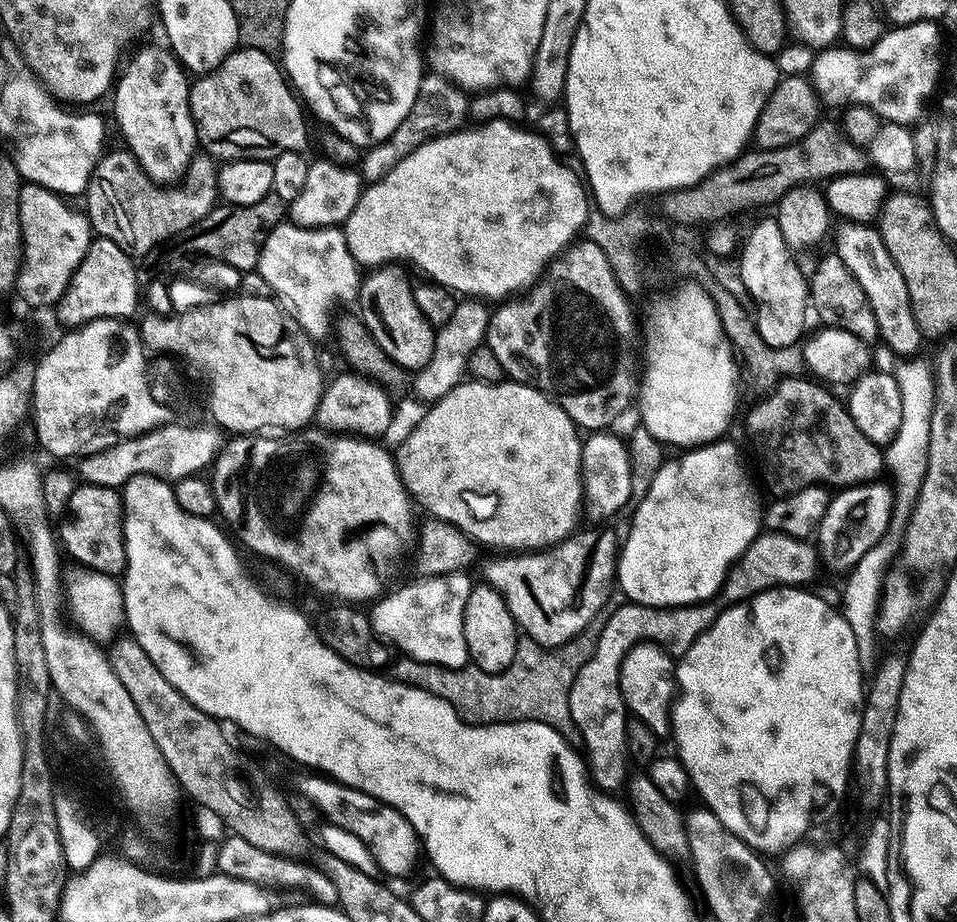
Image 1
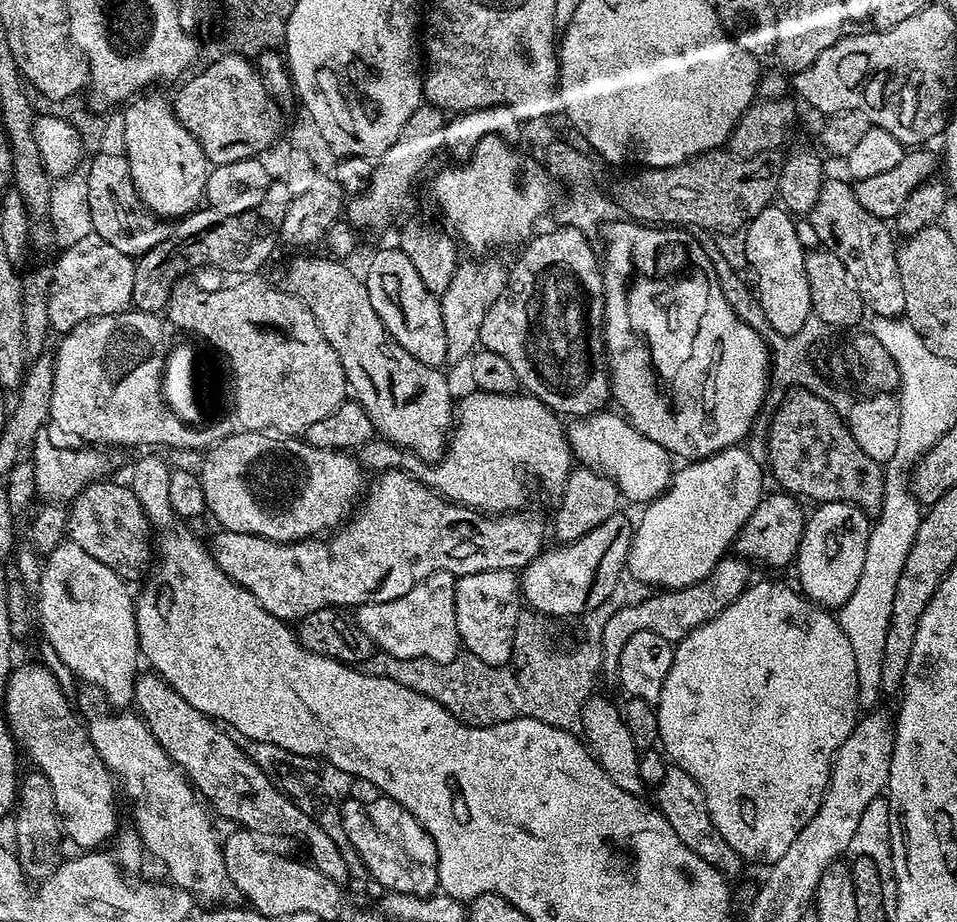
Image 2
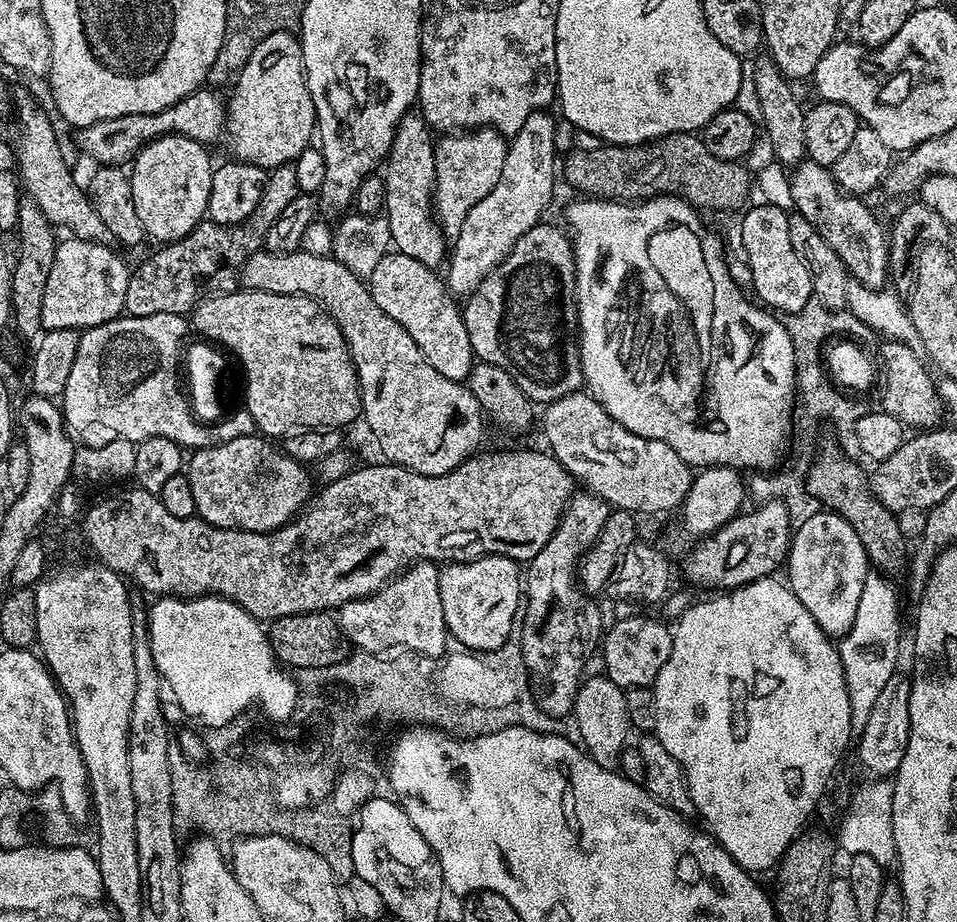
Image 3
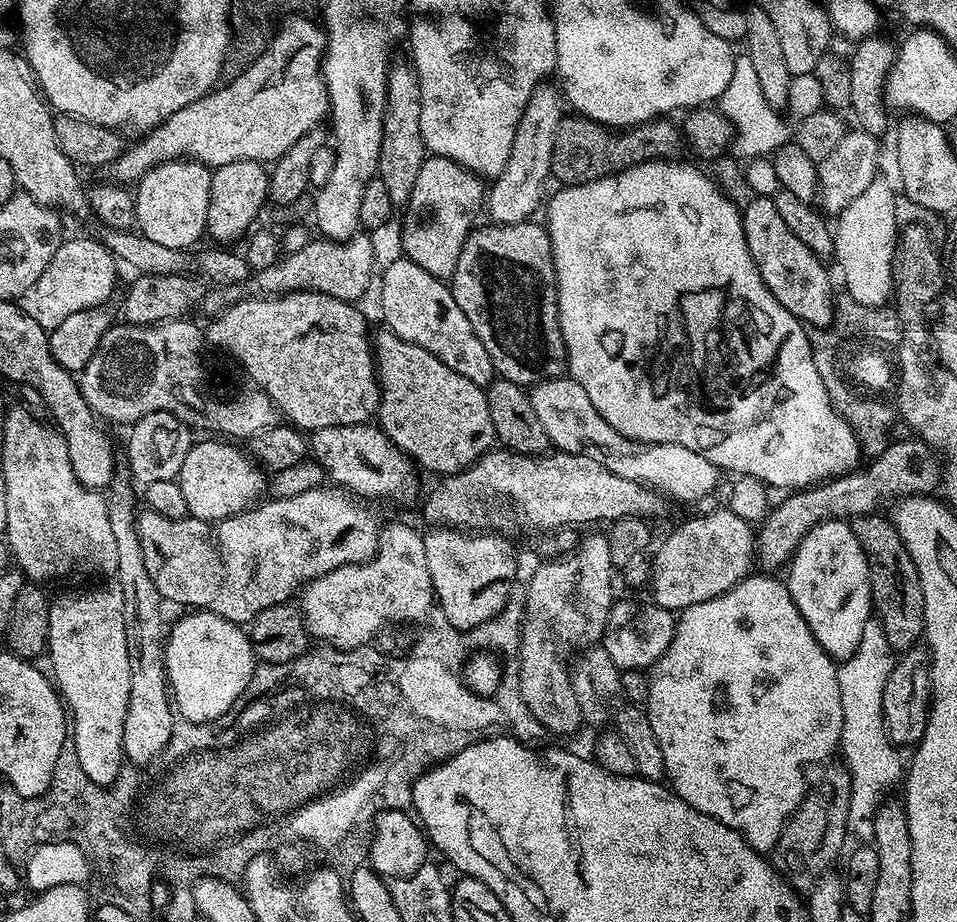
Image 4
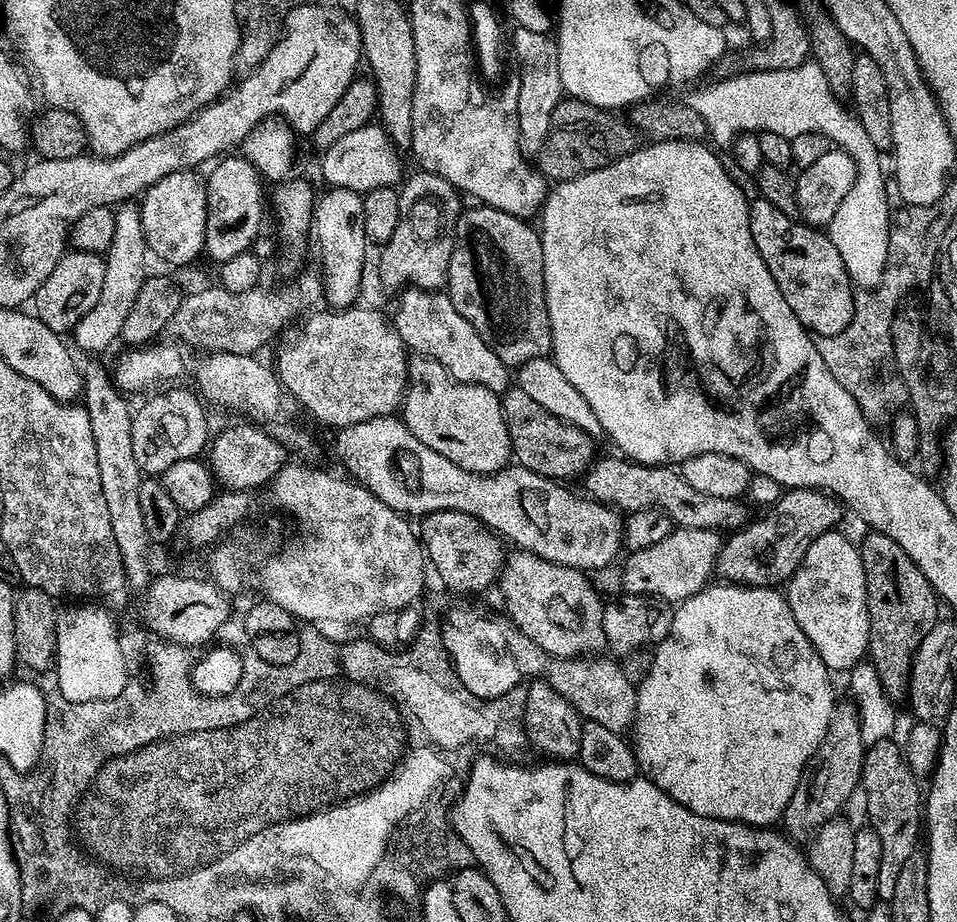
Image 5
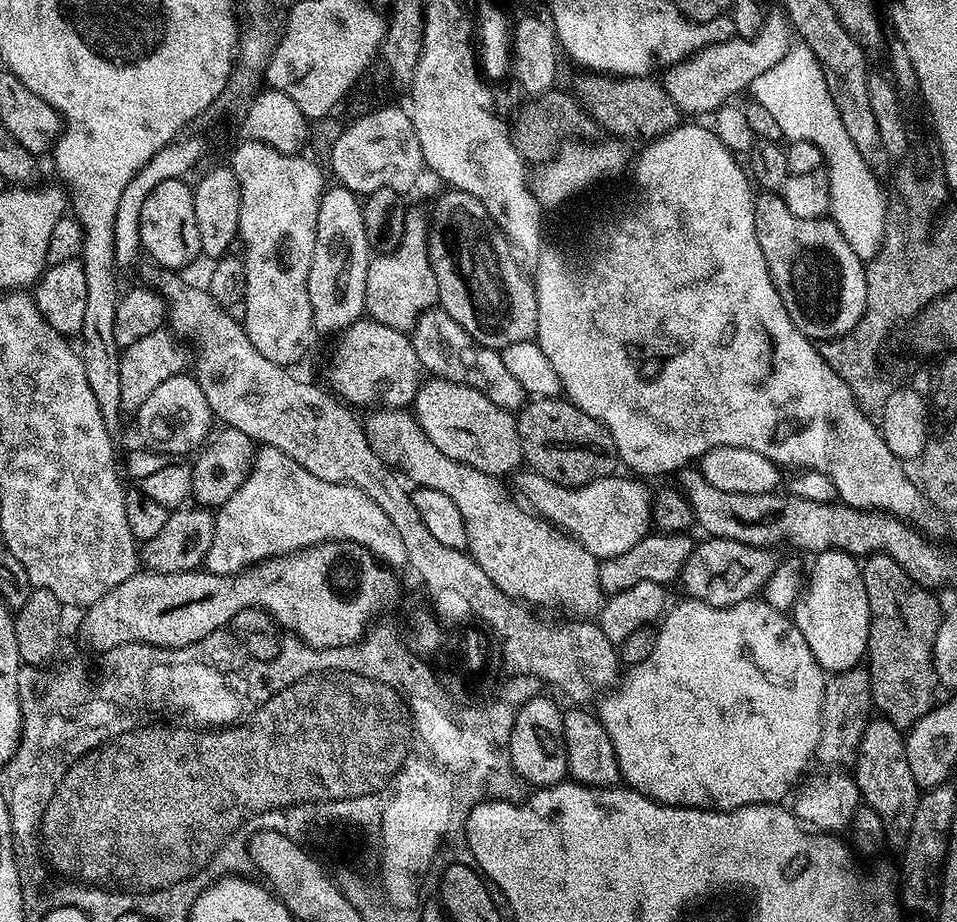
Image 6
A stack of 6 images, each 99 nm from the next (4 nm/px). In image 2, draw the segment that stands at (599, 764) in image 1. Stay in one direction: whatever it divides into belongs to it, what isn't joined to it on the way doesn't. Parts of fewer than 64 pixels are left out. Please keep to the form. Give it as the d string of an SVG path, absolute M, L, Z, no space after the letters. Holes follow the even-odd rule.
M728 554L716 563L714 570L710 570L706 578L690 586L657 591L652 594L656 596L648 596L637 604L625 603L618 610L618 614L614 614L610 622L606 622L602 630L602 654L605 665L614 666L622 654L622 646L626 646L627 640L639 632L662 634L662 638L673 642L686 638L695 628L722 614L726 606L730 606L750 587L754 580L752 568L753 565L749 561L735 554Z

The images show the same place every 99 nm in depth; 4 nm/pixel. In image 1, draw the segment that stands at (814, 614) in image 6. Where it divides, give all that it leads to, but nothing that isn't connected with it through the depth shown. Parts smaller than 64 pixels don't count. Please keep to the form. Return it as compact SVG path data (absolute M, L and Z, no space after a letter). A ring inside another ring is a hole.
M887 483L860 484L857 488L837 491L828 501L828 509L818 529L818 560L832 572L847 573L866 554L866 550L890 530L892 519L892 489Z

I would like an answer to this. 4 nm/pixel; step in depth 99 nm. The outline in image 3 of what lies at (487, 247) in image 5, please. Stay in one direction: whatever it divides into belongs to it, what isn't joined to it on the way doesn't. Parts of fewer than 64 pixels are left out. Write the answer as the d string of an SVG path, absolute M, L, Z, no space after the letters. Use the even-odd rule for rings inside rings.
M547 222L535 224L526 230L526 234L514 242L508 257L462 304L464 325L470 334L473 353L483 363L502 366L502 370L514 378L514 382L532 402L551 402L585 387L579 355L568 356L568 348L564 345L564 308L560 305L560 295L564 292L564 283L573 279L574 261L572 240L561 232Z

